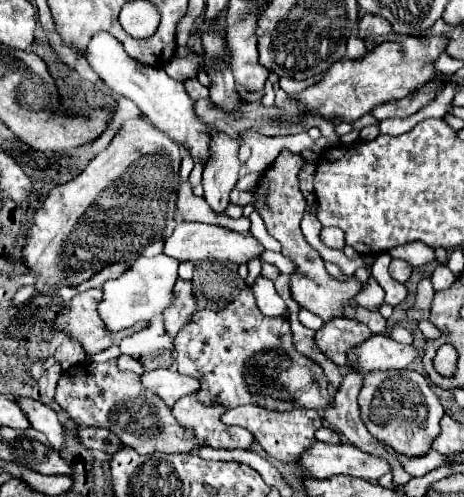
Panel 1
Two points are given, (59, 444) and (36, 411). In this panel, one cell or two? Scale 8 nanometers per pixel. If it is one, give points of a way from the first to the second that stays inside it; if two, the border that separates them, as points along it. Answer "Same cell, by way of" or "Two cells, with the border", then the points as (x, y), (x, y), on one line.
Same cell, by way of (49, 427)

